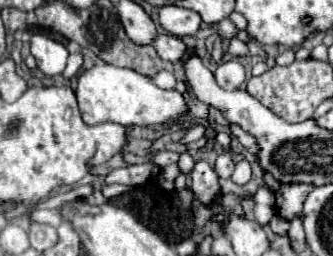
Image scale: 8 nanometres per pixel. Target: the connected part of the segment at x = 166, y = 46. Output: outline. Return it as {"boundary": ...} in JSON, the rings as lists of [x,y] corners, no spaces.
{"boundary":[[[168,33],[156,35],[152,47],[154,47],[156,53],[160,55],[160,59],[170,61],[170,63],[176,63],[176,61],[184,59],[184,55],[186,55],[186,45],[184,45],[178,37],[168,35]]]}

